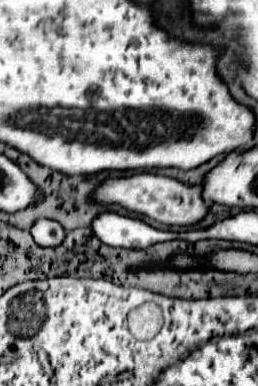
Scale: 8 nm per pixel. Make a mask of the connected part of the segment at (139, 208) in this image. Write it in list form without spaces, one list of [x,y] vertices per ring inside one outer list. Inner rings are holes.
[[[136,174],[130,178],[110,178],[94,192],[94,198],[104,204],[120,204],[128,210],[140,212],[168,226],[192,226],[200,222],[210,210],[210,204],[202,198],[202,186],[190,186],[180,180],[158,176],[158,174]]]

